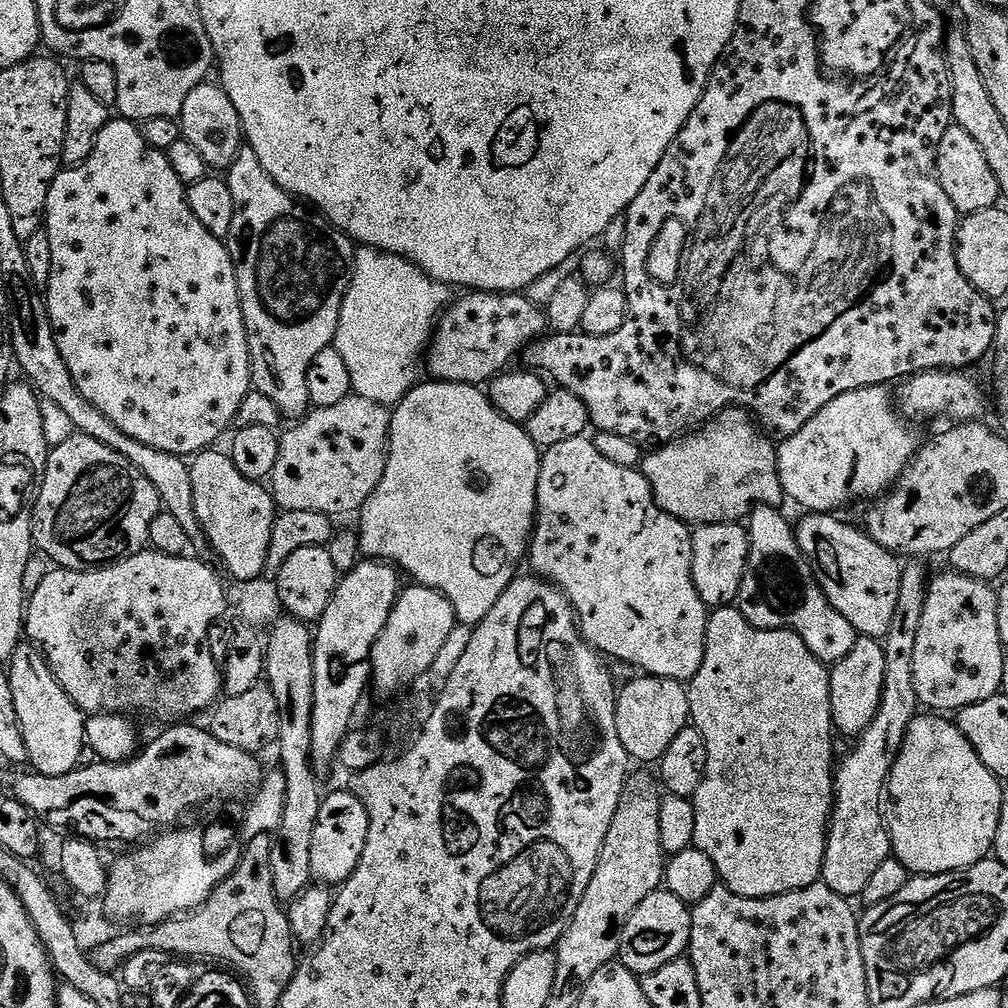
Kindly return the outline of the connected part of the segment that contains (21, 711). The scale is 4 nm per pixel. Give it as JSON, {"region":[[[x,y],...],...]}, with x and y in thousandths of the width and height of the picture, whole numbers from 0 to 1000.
{"region":[[[21,637],[16,643],[8,672],[14,685],[18,716],[22,716],[22,729],[26,732],[28,758],[41,770],[69,768],[80,757],[79,749],[85,741],[84,707],[71,695],[69,688],[62,685],[46,653],[31,637]]]}

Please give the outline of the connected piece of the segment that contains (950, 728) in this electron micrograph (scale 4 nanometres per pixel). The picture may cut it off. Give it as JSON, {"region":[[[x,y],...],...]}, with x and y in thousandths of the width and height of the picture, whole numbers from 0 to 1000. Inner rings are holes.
{"region":[[[933,708],[910,709],[899,724],[893,747],[885,758],[885,767],[881,770],[877,819],[881,823],[881,830],[885,836],[885,849],[891,855],[895,855],[895,859],[899,859],[902,867],[911,869],[930,869],[939,865],[952,865],[955,861],[966,859],[971,853],[977,852],[985,844],[990,827],[990,815],[994,808],[994,788],[997,785],[992,778],[993,775],[989,770],[982,764],[978,764],[978,760],[974,760],[974,752],[970,752],[970,748],[966,748],[966,740],[962,740],[962,736],[958,736],[958,728],[954,728],[954,724],[947,716]]]}

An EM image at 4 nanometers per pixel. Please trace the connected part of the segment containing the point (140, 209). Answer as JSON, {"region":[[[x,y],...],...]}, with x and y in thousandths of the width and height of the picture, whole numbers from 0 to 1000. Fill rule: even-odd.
{"region":[[[108,118],[101,133],[97,133],[97,141],[93,141],[89,157],[73,167],[63,167],[54,177],[44,214],[50,236],[52,261],[50,280],[46,287],[48,314],[54,335],[58,339],[58,348],[65,358],[69,375],[73,375],[77,387],[81,387],[81,395],[85,395],[85,399],[89,399],[105,415],[109,415],[109,419],[113,419],[113,423],[117,423],[121,431],[129,431],[129,435],[145,438],[145,442],[153,442],[153,446],[165,446],[169,450],[189,454],[196,448],[209,445],[213,441],[210,439],[226,424],[231,424],[236,407],[251,384],[246,328],[242,322],[230,251],[226,249],[223,239],[212,236],[212,232],[208,232],[208,228],[204,228],[204,224],[200,224],[200,220],[192,216],[187,203],[185,185],[177,177],[177,173],[173,173],[173,165],[169,165],[166,154],[149,146],[132,120]]]}

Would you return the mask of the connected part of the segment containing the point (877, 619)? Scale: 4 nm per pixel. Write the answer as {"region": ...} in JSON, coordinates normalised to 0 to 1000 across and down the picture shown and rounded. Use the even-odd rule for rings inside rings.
{"region":[[[808,508],[799,513],[795,520],[789,521],[790,537],[796,550],[804,558],[804,562],[808,565],[808,573],[812,573],[820,595],[847,621],[853,631],[877,634],[883,625],[888,602],[891,601],[892,582],[894,581],[893,564],[895,560],[889,549],[881,548],[875,542],[871,542],[871,538],[867,538],[867,534],[863,534],[861,529],[850,521],[849,525],[847,521],[832,516],[832,511]]]}

